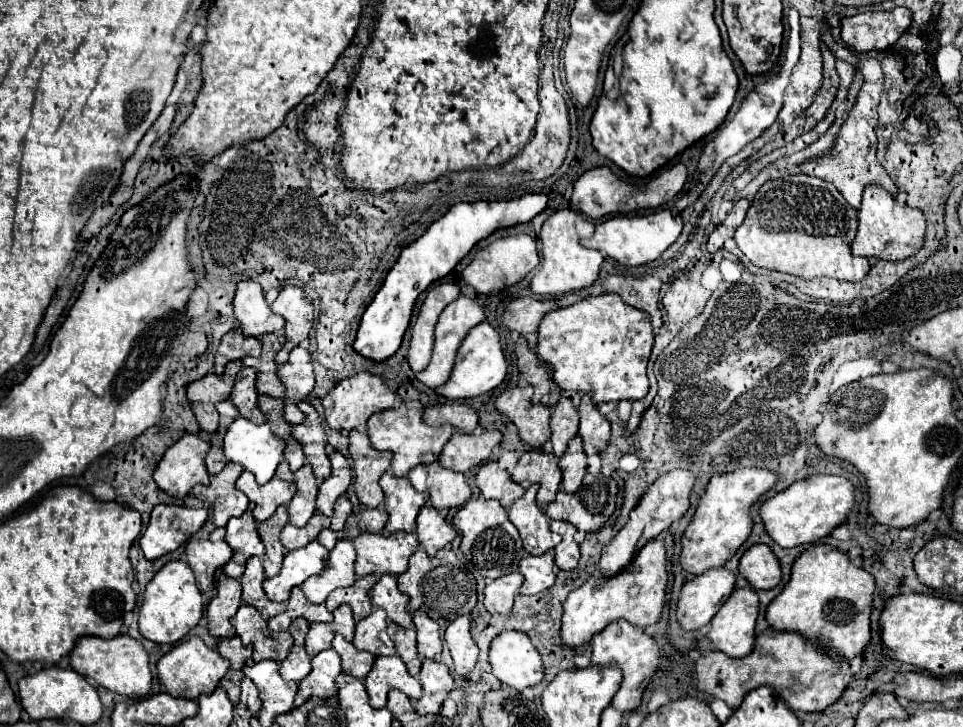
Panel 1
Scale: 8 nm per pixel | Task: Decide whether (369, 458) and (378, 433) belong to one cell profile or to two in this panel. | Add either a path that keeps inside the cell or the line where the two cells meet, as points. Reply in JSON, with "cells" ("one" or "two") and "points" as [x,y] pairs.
{"cells":"two","points":[[365,431],[367,432],[371,447],[373,447],[373,449],[382,452],[390,451],[392,453],[392,459],[389,469]]}

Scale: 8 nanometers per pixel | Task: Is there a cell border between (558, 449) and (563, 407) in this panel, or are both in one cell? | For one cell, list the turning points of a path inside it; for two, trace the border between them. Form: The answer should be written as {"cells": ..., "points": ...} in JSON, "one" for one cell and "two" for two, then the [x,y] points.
{"cells":"one","points":[[557,428]]}

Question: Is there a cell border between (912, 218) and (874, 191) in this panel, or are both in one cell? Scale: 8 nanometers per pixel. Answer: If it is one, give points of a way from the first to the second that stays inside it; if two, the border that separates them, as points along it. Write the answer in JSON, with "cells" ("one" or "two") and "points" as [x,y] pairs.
{"cells":"one","points":[[897,223]]}

